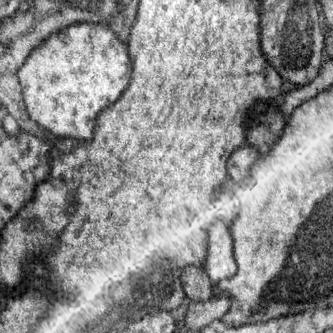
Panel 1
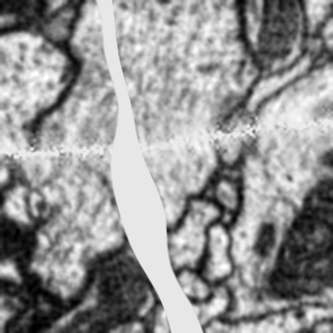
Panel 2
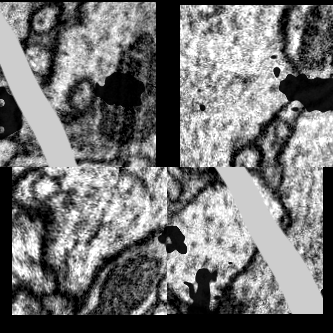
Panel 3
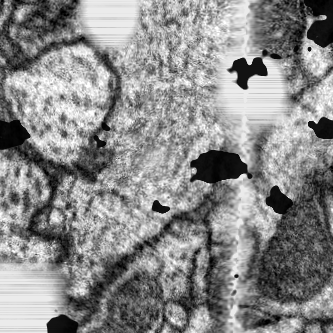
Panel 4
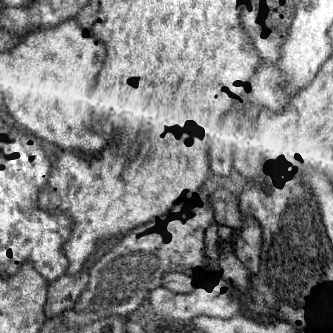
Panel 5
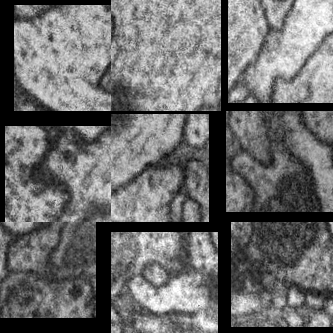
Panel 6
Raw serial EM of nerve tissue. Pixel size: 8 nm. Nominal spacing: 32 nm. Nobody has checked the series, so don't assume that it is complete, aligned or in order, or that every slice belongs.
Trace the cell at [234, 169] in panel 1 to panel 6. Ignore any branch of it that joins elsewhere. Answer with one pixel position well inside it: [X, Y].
[199, 125]

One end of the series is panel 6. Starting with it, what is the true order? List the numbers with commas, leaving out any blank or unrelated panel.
6, 5, 4, 3, 2, 1

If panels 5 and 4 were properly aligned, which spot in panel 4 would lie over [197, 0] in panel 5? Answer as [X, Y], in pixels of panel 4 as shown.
[202, 29]

